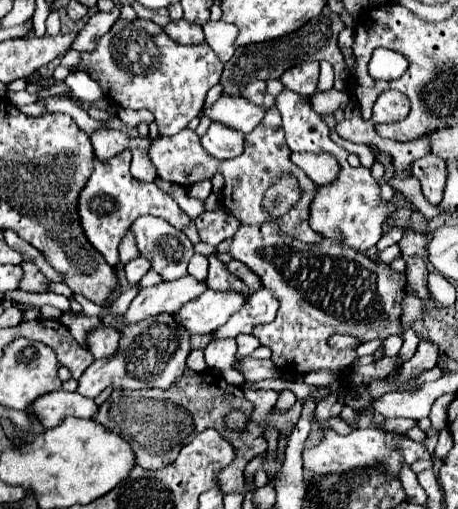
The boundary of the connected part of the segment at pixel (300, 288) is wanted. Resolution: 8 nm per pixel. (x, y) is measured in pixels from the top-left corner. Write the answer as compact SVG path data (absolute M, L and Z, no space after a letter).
M284 173L280 179L276 179L266 189L264 195L280 197L280 203L276 205L276 209L270 211L270 223L240 225L238 235L232 237L230 255L232 255L232 259L238 259L246 267L250 267L250 271L254 271L260 277L262 287L270 289L274 293L274 297L278 297L280 307L278 307L276 319L272 323L258 325L252 331L252 335L258 337L262 345L272 349L272 363L282 371L294 371L294 375L306 375L312 371L330 371L330 373L336 373L340 381L344 381L354 373L358 355L356 355L356 349L346 349L346 351L332 349L328 345L328 339L334 333L358 337L358 341L362 341L362 343L366 343L370 339L386 339L390 335L398 335L404 341L404 345L398 353L398 363L402 365L404 361L408 361L416 353L420 337L414 333L414 329L402 325L402 299L406 295L406 275L394 271L386 263L376 263L376 261L368 259L362 251L342 245L342 241L332 239L332 237L324 237L320 243L306 245L306 243L294 241L288 235L282 235L282 231L278 227L278 217L288 213L300 199L300 187L294 177Z

